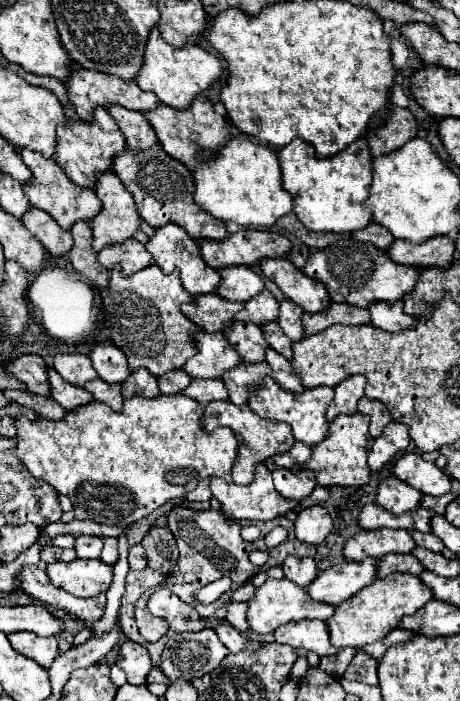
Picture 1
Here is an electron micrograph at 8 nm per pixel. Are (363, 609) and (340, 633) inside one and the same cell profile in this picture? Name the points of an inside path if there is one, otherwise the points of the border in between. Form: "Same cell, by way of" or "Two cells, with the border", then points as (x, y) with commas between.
Same cell, by way of (341, 641)

